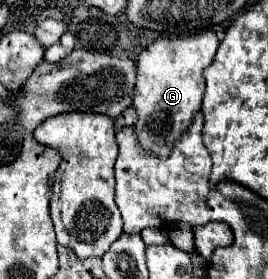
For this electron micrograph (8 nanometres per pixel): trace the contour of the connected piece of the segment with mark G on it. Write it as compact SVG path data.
M212 30L202 34L184 36L160 36L146 50L140 52L136 60L136 86L132 96L132 108L136 108L136 140L144 150L156 154L158 158L168 158L176 140L182 138L184 130L192 124L192 118L202 108L204 96L204 68L212 64L218 50L218 36Z

